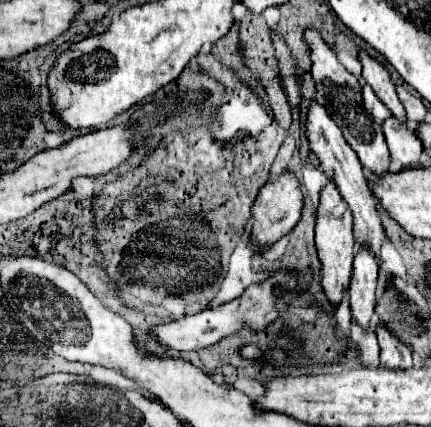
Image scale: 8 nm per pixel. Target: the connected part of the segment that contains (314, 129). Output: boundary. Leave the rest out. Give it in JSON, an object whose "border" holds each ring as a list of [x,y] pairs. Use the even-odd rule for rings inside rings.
{"border":[[[313,103],[309,109],[309,123],[307,123],[307,139],[311,143],[311,151],[317,153],[325,173],[329,179],[335,181],[335,185],[339,187],[341,195],[345,197],[345,201],[349,203],[351,211],[353,211],[353,219],[355,219],[355,239],[357,243],[367,243],[369,249],[375,253],[375,257],[379,257],[379,247],[381,241],[385,239],[377,209],[375,209],[375,201],[373,195],[369,191],[369,185],[363,177],[363,165],[357,159],[357,153],[351,149],[351,145],[345,141],[341,129],[333,123],[333,119],[329,117],[329,113],[325,111],[325,107],[321,107],[319,103]]]}

